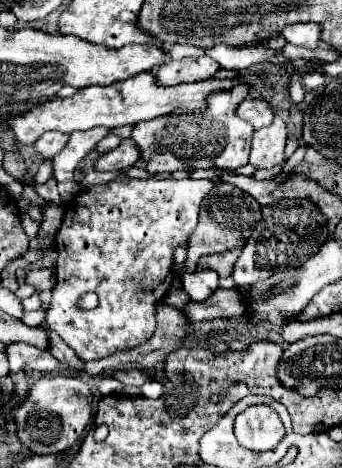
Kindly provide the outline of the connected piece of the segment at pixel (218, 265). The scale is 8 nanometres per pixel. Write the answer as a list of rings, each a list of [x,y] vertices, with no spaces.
[[[235,248],[235,250],[223,252],[223,254],[211,254],[211,256],[205,256],[205,258],[199,262],[197,270],[211,268],[211,270],[215,270],[221,278],[227,278],[227,276],[231,276],[233,266],[235,266],[235,260],[239,258],[239,254],[241,254],[241,250]]]

